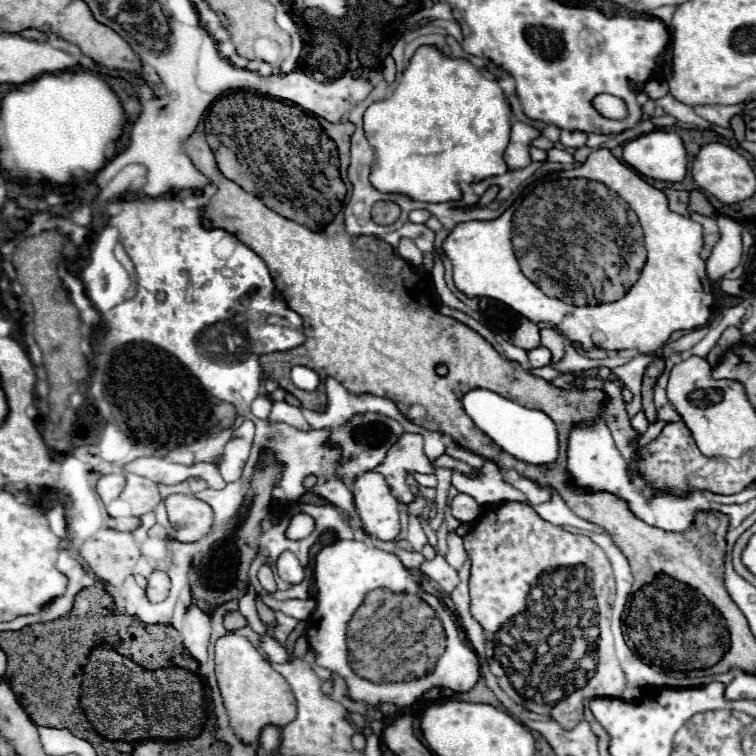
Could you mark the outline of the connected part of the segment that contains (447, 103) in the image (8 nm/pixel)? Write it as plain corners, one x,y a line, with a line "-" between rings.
419,47
393,95
373,103
363,119
365,135
377,153
375,167
371,169
371,183
383,193
403,193
415,201
427,203
459,201
459,181
473,183
507,171
503,151
509,143
509,103
499,83
485,79
467,59
449,59
433,47

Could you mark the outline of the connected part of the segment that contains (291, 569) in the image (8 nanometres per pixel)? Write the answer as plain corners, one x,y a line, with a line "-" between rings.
283,553
277,559
275,565
277,565
277,573
279,573
279,577
283,581
287,581
287,583
301,583
305,571
303,571
303,567
301,567
301,563
299,563
299,559
295,555

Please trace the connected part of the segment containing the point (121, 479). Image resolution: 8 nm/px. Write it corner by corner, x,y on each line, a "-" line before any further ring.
111,473
111,475
103,475
97,483
97,493
101,495
101,499
107,503
111,501
115,495
121,493
121,489
125,487
125,473

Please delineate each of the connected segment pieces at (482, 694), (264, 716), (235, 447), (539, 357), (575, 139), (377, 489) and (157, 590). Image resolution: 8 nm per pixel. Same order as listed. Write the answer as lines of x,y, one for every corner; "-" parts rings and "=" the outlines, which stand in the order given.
483,677
477,681
477,685
475,685
471,691
459,693
457,699
469,701
469,703
489,703
489,705
493,705
493,707
501,707
501,703
499,703
497,697
493,695
493,691
485,685
485,679
483,679
=
229,633
217,639
215,675
233,733
243,743
257,747
259,733
263,731
263,727
267,725
285,727
295,719
295,697
291,695
289,683
271,667
271,663
245,637
=
245,419
243,425
239,429
235,429
231,441
225,445
223,459
217,463
217,467
223,475
237,475
237,479
241,477
243,467
251,453
253,435
255,435
255,423
249,419
=
535,347
529,351
529,361
531,367
545,367
551,363
551,351
547,351
545,347
=
561,131
561,143
565,147
579,149
587,143
587,133
583,133
583,131
=
367,471
359,475
353,485
353,497
367,533
381,541
393,541
399,535
399,503
381,473
=
153,571
153,575
149,577
149,585
147,585
147,595
151,601
163,601
169,597
169,589
171,589
171,579
165,571

